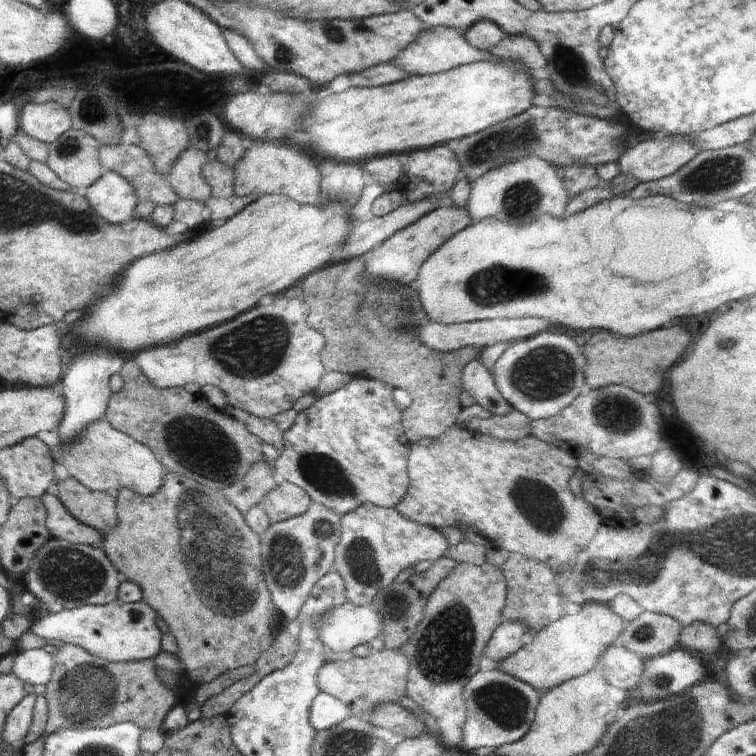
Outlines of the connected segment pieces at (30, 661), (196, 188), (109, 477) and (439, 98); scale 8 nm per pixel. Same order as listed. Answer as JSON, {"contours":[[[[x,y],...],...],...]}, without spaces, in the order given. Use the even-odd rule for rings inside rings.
{"contours":[[[[40,648],[19,651],[11,671],[20,680],[24,680],[24,682],[43,691],[50,680],[52,668],[51,649]]],[[[191,146],[186,147],[167,172],[167,180],[180,199],[192,199],[206,204],[211,196],[210,185],[202,174],[202,167],[209,161],[203,150]]],[[[104,418],[95,420],[86,430],[80,432],[75,442],[70,441],[60,447],[58,452],[52,453],[54,459],[66,468],[70,477],[98,492],[108,493],[124,486],[142,496],[150,496],[164,484],[166,476],[164,466],[154,458],[145,444],[116,430]]],[[[488,60],[476,62],[468,66],[460,66],[454,70],[429,74],[428,76],[408,76],[390,86],[380,88],[350,88],[342,94],[334,94],[334,98],[324,98],[316,104],[312,114],[306,118],[306,130],[316,140],[316,146],[324,150],[328,158],[358,162],[362,158],[392,154],[392,152],[408,152],[408,150],[424,150],[436,144],[444,144],[480,130],[490,128],[496,122],[518,116],[530,108],[530,100],[534,98],[534,82],[532,76],[524,70],[522,62],[516,60]]]]}

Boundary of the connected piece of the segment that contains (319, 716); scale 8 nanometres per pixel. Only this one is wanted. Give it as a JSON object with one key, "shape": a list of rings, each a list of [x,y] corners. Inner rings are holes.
{"shape":[[[320,691],[311,704],[309,721],[317,732],[337,727],[350,716],[351,710],[346,703]]]}

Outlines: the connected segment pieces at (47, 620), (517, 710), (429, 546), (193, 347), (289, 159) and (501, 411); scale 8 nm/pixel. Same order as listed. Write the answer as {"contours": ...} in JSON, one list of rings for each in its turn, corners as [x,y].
{"contours":[[[[120,598],[107,605],[85,604],[57,613],[49,612],[34,622],[30,630],[44,640],[61,640],[113,663],[153,659],[161,651],[163,635],[156,625],[156,612],[148,603],[144,600],[127,603]]],[[[495,669],[493,671],[478,671],[472,675],[468,684],[462,689],[462,698],[467,708],[466,722],[459,727],[458,745],[470,754],[480,746],[502,746],[516,742],[522,738],[532,726],[535,710],[541,695],[533,686],[510,673]]],[[[366,503],[341,515],[341,537],[335,548],[334,570],[342,577],[345,595],[353,605],[370,606],[378,591],[386,590],[405,568],[424,560],[436,561],[450,546],[436,528],[402,516],[395,507]]],[[[276,296],[272,304],[256,306],[226,324],[200,332],[200,336],[190,334],[170,344],[144,348],[138,352],[136,362],[157,389],[182,388],[186,384],[200,384],[200,386],[214,384],[226,394],[230,406],[242,408],[260,418],[273,419],[278,413],[292,408],[294,400],[302,398],[304,394],[312,394],[320,384],[320,378],[324,376],[324,366],[320,362],[324,336],[312,330],[306,318],[308,318],[308,306],[300,298]]],[[[256,140],[232,166],[234,168],[233,189],[236,196],[248,196],[248,194],[284,194],[298,204],[320,204],[320,174],[318,174],[318,162],[308,156],[306,152],[292,148],[292,146],[280,146],[272,142]]],[[[479,358],[464,367],[462,382],[464,391],[468,391],[476,399],[476,403],[480,403],[493,416],[504,416],[513,409],[500,394],[494,377]]]]}

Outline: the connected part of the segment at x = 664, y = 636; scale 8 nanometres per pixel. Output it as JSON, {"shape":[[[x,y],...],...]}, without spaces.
{"shape":[[[642,612],[638,618],[628,622],[620,640],[624,648],[638,648],[642,658],[652,658],[670,652],[678,644],[680,630],[682,626],[670,616]]]}

